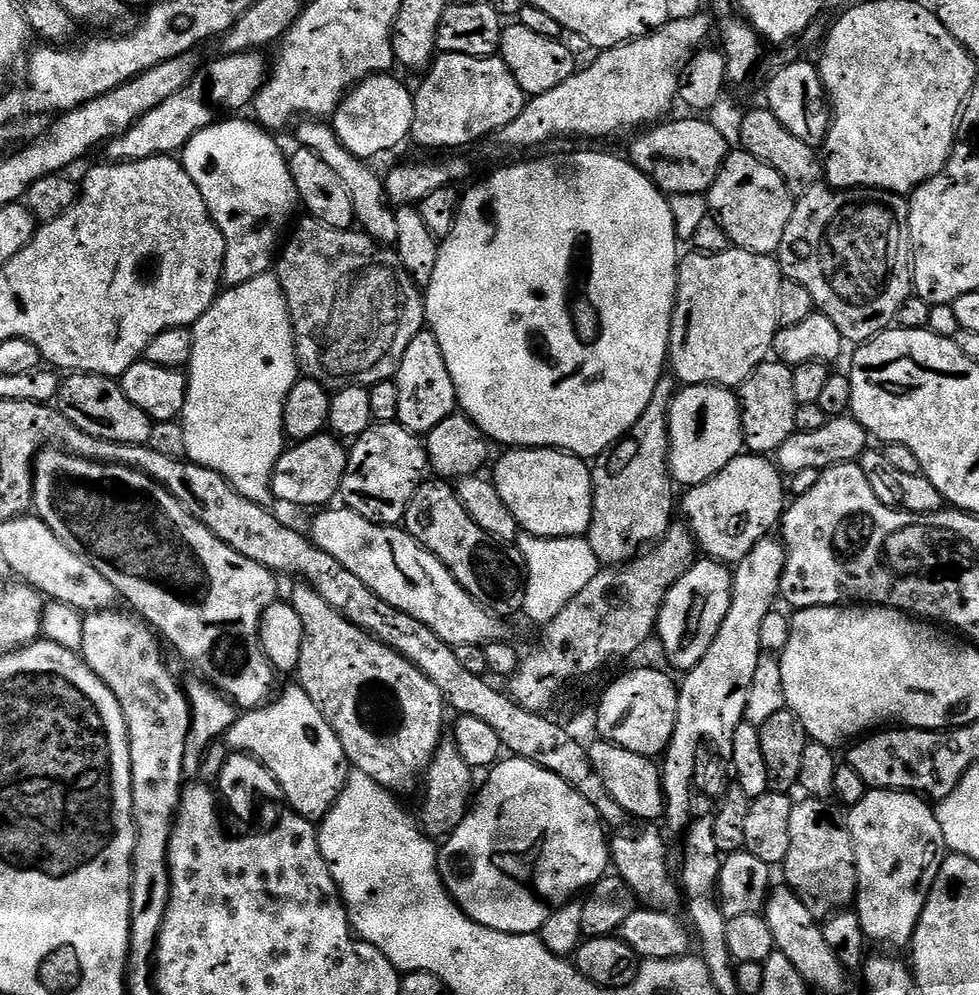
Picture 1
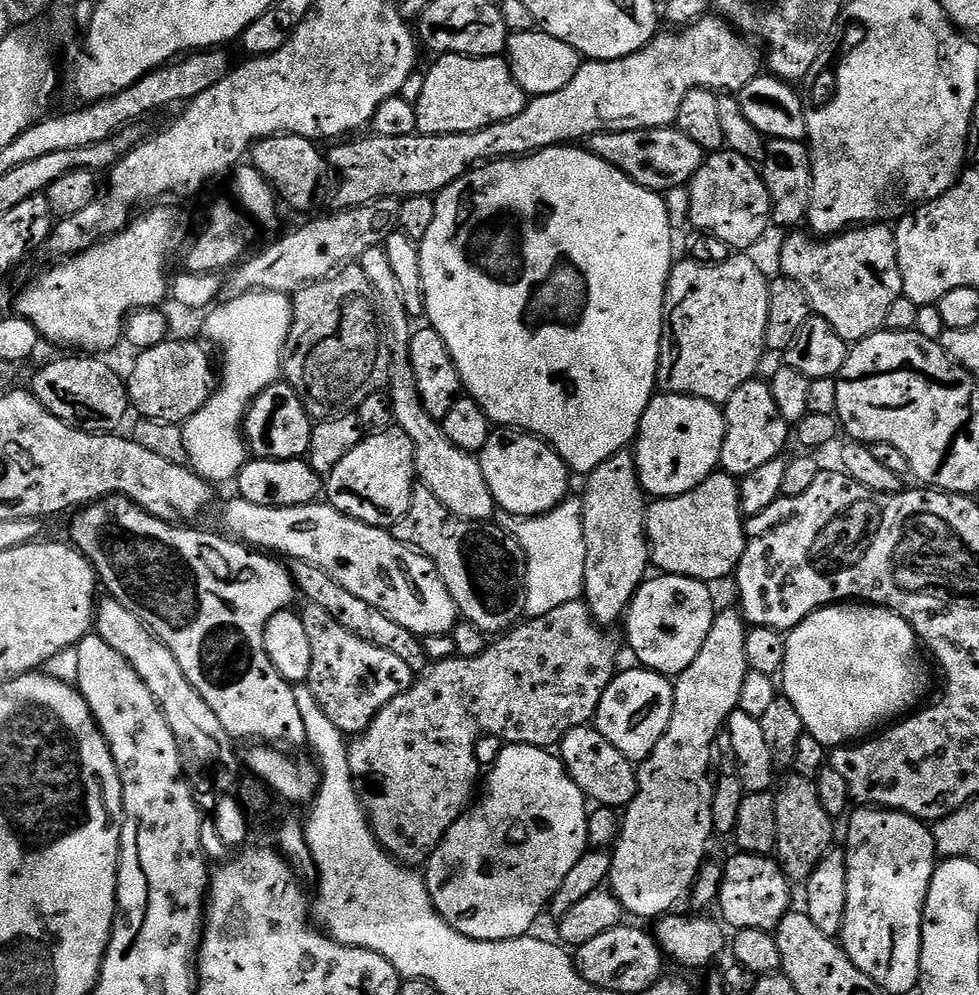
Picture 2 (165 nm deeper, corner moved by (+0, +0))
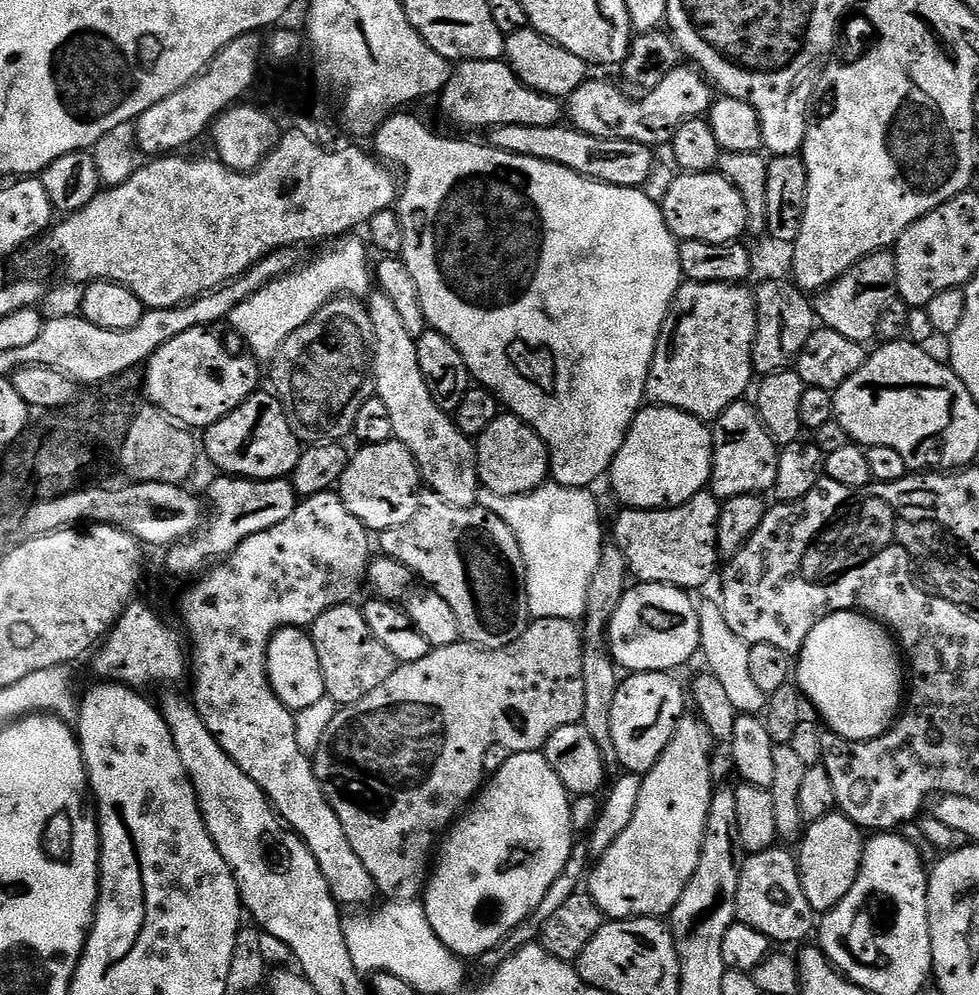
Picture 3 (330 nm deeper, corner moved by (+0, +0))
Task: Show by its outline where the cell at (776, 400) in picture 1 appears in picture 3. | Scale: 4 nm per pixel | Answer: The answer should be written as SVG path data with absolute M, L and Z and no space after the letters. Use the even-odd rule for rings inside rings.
M741 398L736 400L711 425L712 479L710 491L723 502L739 496L771 493L778 478L780 448L756 412L755 403Z

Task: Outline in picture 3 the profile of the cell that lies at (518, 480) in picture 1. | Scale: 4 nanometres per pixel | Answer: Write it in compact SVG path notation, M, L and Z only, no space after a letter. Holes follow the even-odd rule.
M501 414L475 441L478 474L483 488L499 496L517 496L541 488L550 476L548 448L542 438L517 416Z

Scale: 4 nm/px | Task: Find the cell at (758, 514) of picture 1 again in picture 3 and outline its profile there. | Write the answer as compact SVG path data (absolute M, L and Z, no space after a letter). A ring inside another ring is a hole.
M705 490L694 494L686 503L673 508L624 508L617 518L616 525L610 528L610 536L615 547L626 558L629 573L641 584L669 584L675 588L693 590L708 584L712 575L717 575L722 564L718 550L718 518L720 517L721 501Z

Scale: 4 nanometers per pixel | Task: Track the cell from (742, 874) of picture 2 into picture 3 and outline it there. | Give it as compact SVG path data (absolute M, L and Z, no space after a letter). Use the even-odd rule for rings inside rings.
M773 846L764 852L753 852L741 863L738 878L738 902L736 919L750 926L780 946L799 945L814 932L814 913L800 881L800 865L784 846ZM780 943L780 944L779 944Z

